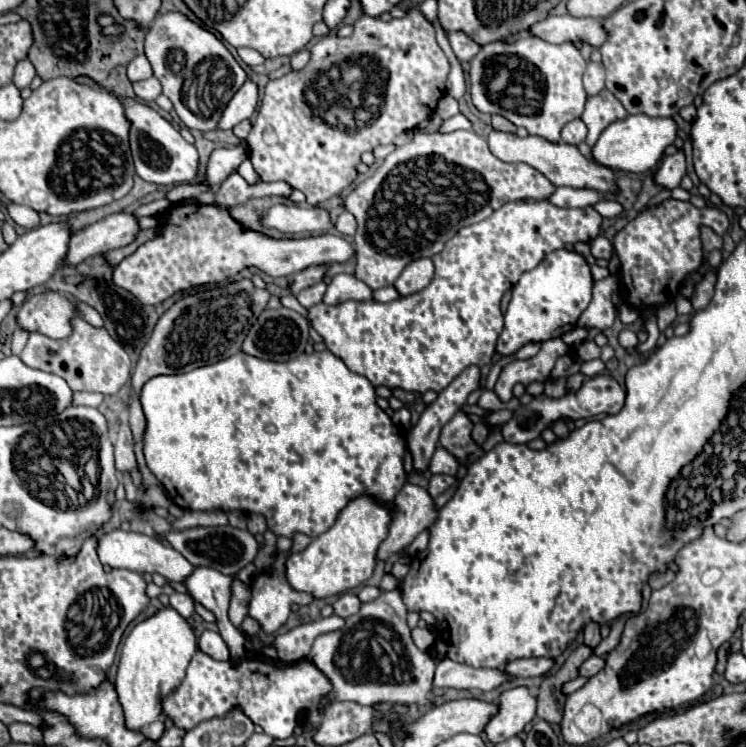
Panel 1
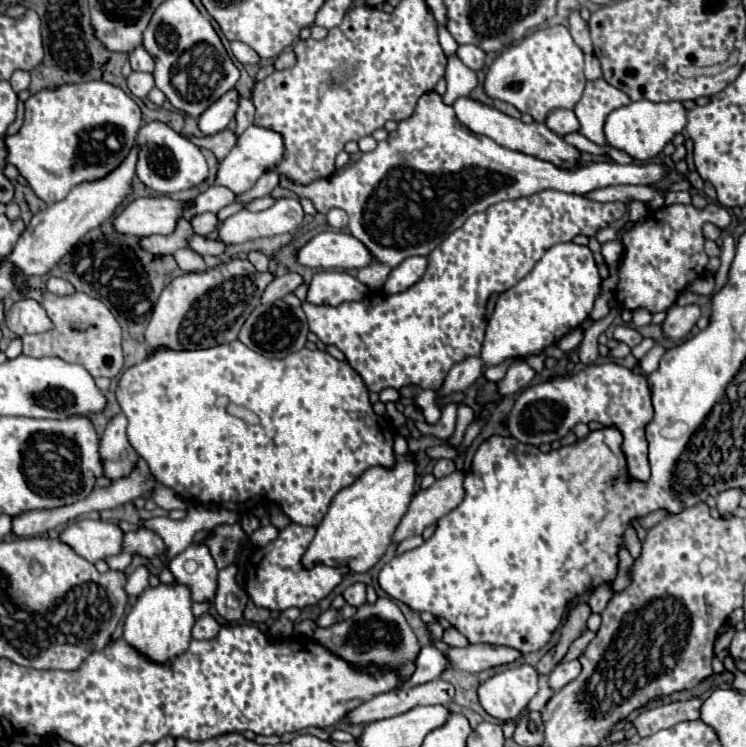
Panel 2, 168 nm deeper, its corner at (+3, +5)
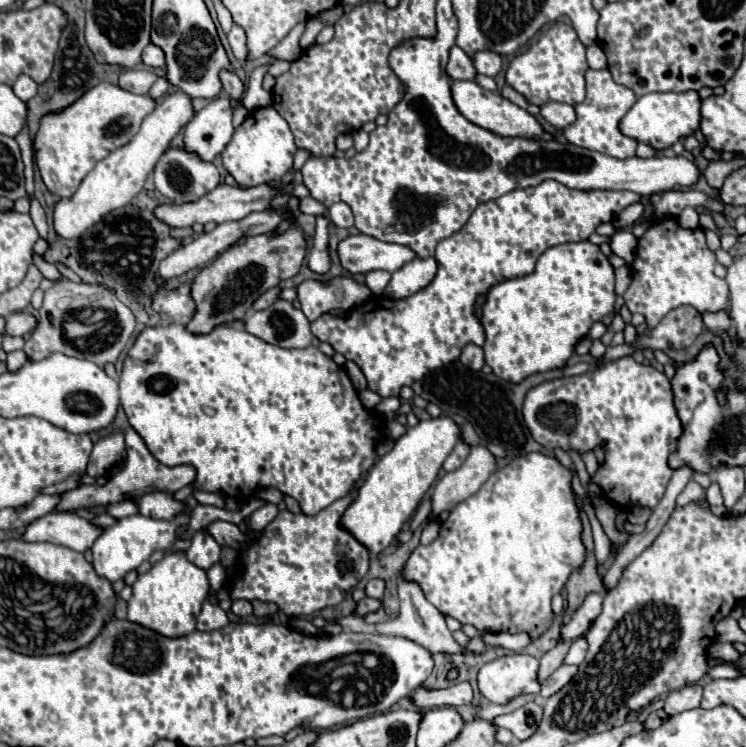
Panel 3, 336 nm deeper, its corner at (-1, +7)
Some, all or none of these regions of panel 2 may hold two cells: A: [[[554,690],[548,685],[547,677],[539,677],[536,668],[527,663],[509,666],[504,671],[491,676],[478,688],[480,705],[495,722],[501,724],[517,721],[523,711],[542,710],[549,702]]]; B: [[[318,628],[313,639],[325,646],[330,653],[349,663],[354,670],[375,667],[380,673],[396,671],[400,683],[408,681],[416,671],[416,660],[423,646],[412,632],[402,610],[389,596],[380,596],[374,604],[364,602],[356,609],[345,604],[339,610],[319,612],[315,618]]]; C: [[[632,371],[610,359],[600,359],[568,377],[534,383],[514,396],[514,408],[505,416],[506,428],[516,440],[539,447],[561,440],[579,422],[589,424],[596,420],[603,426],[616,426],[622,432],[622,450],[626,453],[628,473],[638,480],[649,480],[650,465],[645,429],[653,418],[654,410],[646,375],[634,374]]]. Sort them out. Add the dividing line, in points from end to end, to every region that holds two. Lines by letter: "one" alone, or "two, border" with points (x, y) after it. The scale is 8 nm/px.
A: two, border (540, 678), (538, 689), (527, 704), (527, 709)
B: two, border (357, 609), (345, 619), (336, 621), (326, 627), (318, 627)
C: one

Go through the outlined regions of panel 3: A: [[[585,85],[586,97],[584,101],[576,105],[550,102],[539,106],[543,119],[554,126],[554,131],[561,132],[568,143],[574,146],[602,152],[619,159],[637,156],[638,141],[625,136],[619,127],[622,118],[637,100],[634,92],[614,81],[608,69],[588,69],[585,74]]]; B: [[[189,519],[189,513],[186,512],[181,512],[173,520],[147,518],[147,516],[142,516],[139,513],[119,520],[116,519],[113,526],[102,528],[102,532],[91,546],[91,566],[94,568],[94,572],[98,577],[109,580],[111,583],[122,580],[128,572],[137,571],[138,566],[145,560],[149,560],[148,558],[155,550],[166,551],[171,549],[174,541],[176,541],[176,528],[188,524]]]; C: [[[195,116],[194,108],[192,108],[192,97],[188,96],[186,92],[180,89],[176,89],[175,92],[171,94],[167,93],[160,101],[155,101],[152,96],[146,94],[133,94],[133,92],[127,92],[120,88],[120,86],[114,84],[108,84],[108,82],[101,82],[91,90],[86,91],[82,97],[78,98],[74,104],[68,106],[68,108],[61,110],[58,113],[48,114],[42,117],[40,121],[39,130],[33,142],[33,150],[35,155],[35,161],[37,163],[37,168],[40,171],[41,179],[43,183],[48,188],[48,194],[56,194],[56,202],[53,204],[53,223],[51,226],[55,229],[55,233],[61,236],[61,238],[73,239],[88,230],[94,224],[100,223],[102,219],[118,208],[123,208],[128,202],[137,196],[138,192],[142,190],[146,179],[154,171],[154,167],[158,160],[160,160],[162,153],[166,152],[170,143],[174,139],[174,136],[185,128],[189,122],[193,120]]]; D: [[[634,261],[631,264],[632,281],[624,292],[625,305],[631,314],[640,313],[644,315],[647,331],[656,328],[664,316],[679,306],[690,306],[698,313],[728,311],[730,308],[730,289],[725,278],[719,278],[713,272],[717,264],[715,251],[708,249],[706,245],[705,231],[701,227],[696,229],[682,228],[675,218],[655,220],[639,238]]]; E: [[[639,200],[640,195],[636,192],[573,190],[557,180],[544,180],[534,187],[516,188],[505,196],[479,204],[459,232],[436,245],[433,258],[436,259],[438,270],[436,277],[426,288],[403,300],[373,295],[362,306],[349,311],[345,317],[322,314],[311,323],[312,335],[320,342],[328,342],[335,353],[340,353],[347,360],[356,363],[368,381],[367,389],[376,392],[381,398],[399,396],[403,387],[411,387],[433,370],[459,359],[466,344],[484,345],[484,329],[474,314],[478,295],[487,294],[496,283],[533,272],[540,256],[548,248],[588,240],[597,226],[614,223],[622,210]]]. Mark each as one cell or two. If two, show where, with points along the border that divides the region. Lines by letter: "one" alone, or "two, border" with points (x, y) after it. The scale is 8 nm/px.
A: two, border (573, 105), (575, 118), (572, 123), (560, 131)
B: one
C: two, border (157, 101), (154, 109), (126, 143), (103, 157), (81, 180), (71, 195), (58, 199)
D: one
E: one

